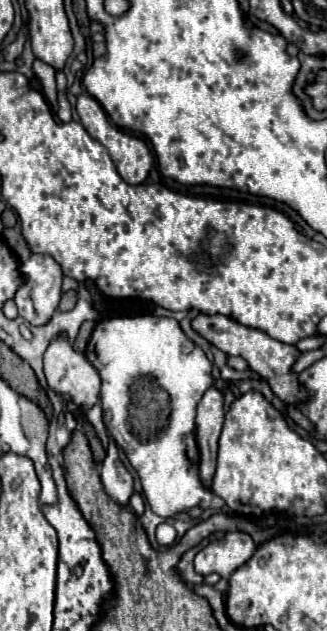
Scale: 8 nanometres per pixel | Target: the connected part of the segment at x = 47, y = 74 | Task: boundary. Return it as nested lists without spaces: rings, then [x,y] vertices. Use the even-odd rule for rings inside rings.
[[[41,59],[33,61],[33,73],[41,79],[43,83],[43,93],[47,97],[47,101],[51,103],[51,107],[57,111],[57,95],[55,95],[55,69],[51,65],[47,65]]]

